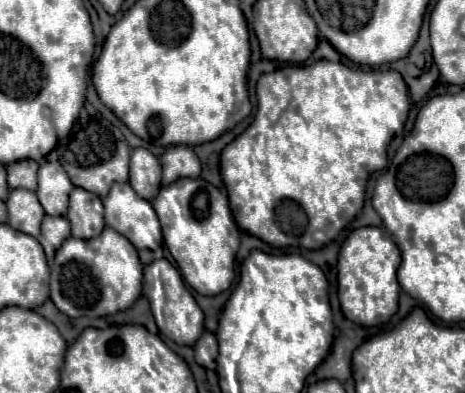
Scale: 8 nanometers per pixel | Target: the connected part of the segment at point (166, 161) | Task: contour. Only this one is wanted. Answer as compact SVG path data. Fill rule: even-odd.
M183 146L167 148L167 152L161 156L161 164L163 164L165 186L179 178L199 178L201 174L199 158L191 148L183 148Z

